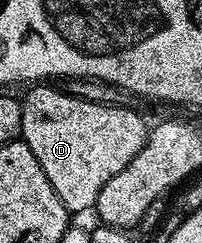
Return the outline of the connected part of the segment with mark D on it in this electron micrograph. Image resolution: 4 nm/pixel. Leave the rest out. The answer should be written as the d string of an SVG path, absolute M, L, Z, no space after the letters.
M38 83L25 90L26 97L21 98L21 140L36 155L36 163L44 167L44 175L48 175L48 183L52 183L60 203L71 215L78 215L85 209L93 210L100 191L104 191L104 183L112 175L120 175L136 159L146 142L148 124L134 109L92 103L50 87Z

